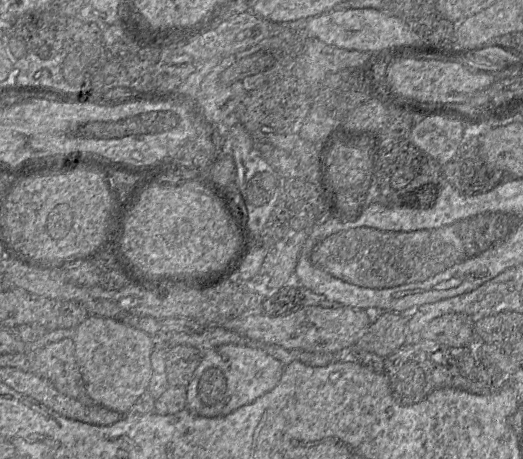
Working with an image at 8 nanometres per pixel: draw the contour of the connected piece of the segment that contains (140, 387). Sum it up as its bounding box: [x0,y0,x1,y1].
[72,316,152,414]

